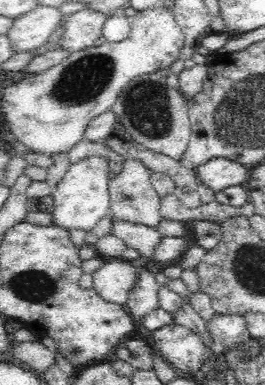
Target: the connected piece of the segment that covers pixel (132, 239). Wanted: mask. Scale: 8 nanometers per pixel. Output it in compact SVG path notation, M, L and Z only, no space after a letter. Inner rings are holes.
M112 216L110 235L126 242L128 248L135 248L141 254L142 263L154 260L156 248L163 239L156 228L146 225L134 225L118 220Z

